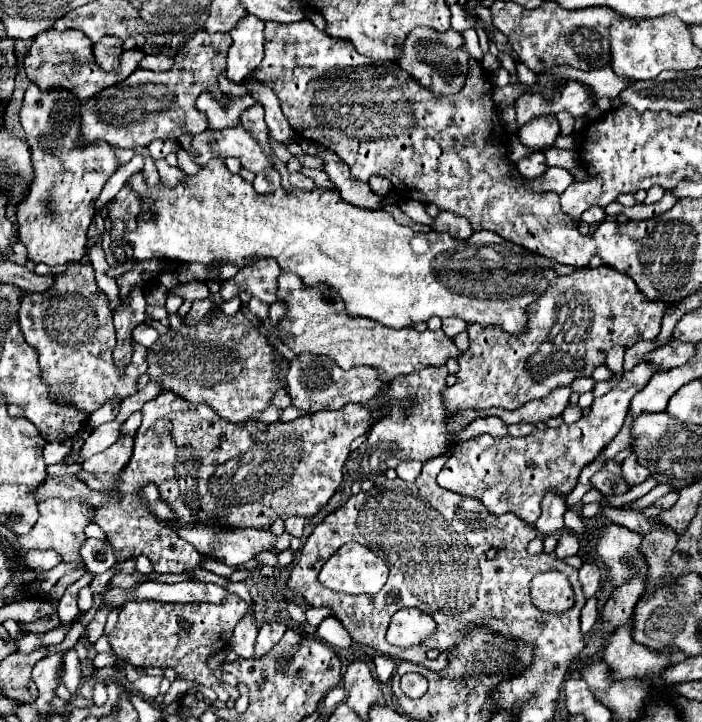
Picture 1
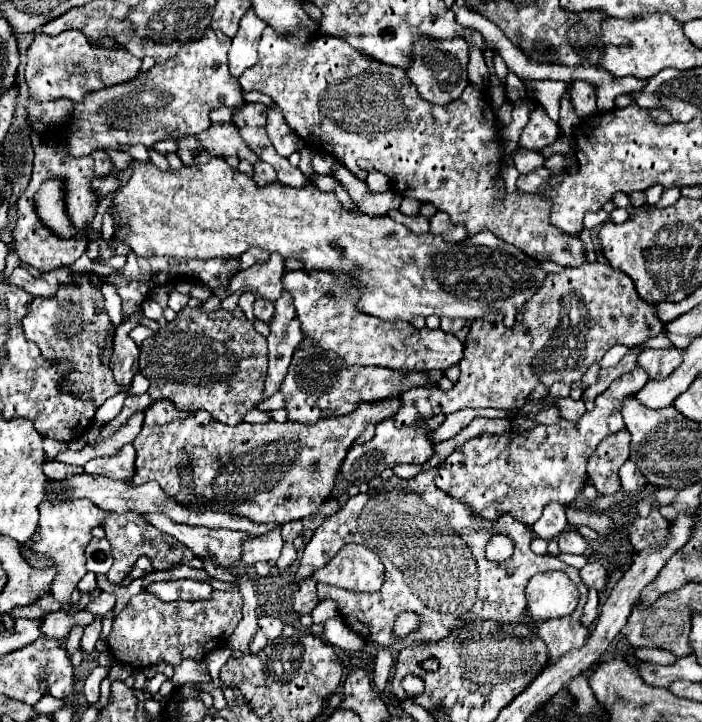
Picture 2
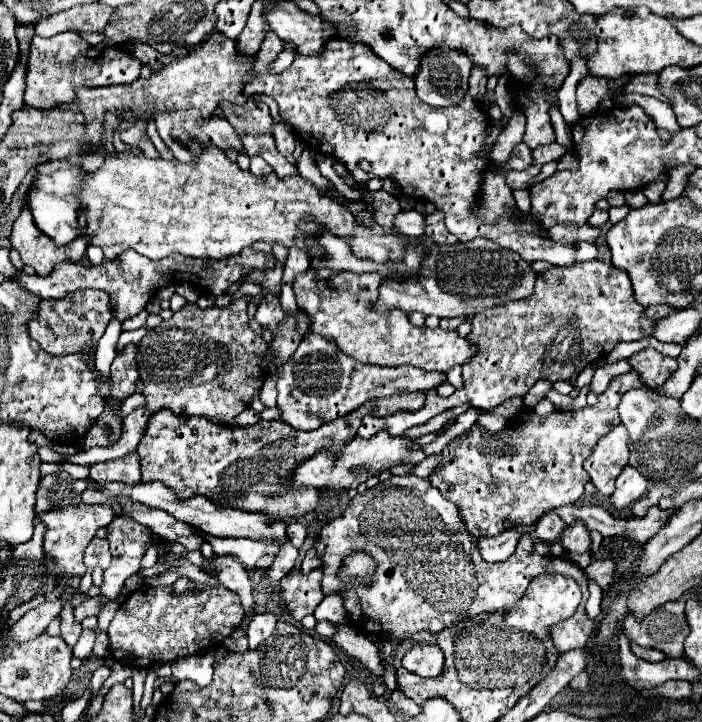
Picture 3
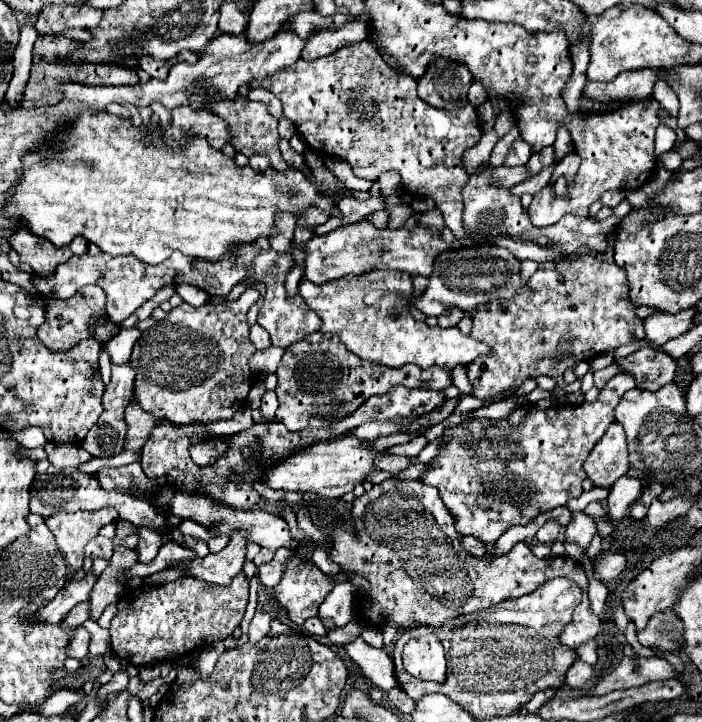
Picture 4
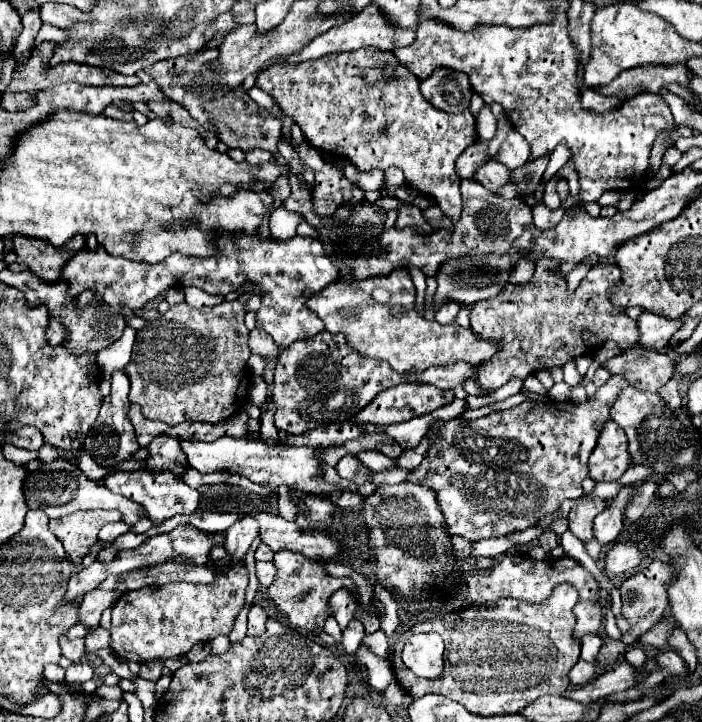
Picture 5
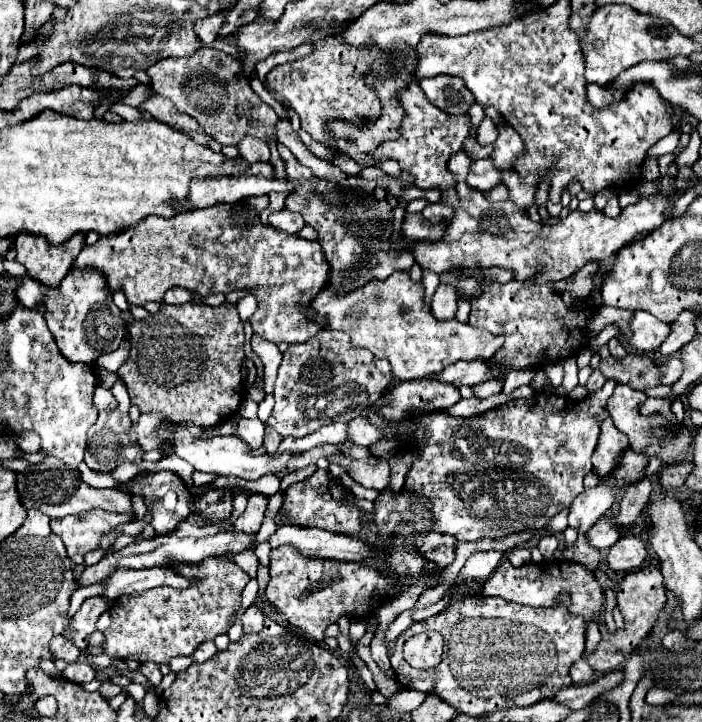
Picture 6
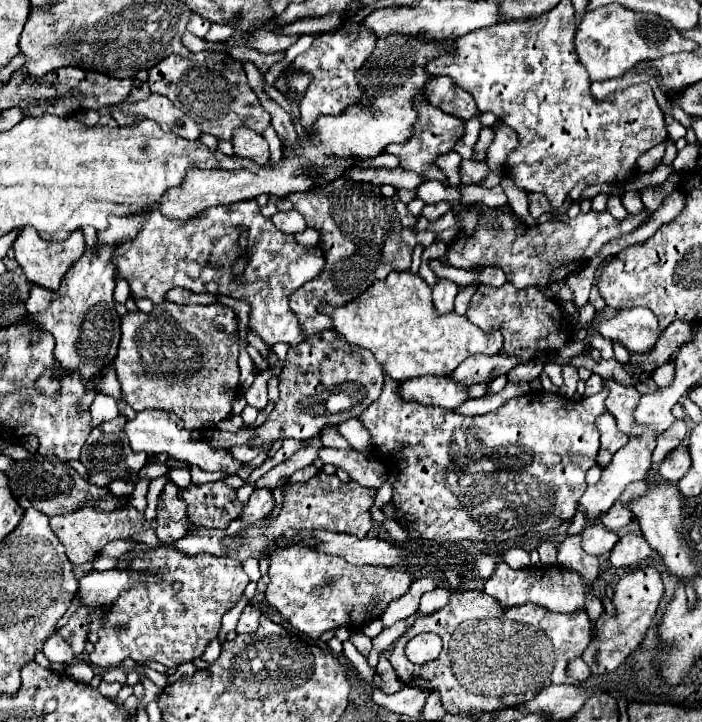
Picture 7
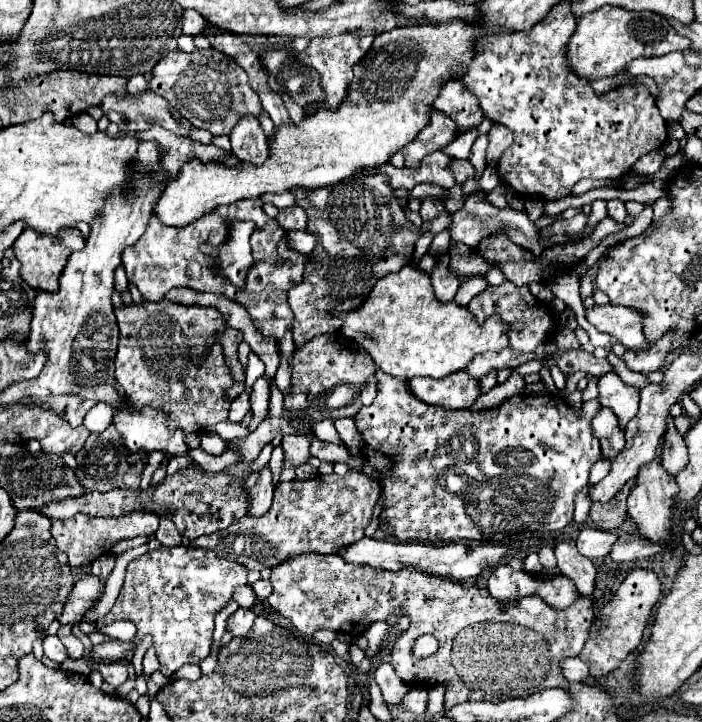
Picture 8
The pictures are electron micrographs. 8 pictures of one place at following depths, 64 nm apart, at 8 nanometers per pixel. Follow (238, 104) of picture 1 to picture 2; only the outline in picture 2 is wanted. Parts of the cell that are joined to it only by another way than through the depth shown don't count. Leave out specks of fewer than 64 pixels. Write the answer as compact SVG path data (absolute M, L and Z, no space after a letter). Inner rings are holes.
M216 108L216 110L212 110L210 112L210 122L220 122L220 124L224 124L224 122L232 122L232 108Z

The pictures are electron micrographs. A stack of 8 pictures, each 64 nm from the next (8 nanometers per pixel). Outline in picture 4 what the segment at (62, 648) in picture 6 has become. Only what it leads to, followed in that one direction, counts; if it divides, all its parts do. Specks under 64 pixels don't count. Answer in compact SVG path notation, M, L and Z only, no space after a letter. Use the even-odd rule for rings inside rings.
M78 626L74 636L72 636L72 640L68 642L68 656L76 658L76 660L86 658L86 654L88 654L88 640L90 640L90 634L84 630L84 626Z

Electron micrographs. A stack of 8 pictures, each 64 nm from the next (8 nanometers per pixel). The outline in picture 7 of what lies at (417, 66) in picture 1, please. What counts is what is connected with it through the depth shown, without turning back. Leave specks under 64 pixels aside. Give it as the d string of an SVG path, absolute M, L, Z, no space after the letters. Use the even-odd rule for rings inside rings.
M436 76L426 84L426 96L428 102L436 108L440 108L446 114L452 114L460 120L470 120L480 114L476 108L474 98L462 90L450 76Z

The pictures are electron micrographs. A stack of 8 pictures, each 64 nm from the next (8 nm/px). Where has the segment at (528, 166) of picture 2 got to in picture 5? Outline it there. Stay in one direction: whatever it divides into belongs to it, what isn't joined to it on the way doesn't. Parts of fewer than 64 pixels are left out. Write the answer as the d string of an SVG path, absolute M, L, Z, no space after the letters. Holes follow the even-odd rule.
M510 130L510 134L506 136L506 140L502 142L502 146L500 146L498 154L496 154L496 160L500 164L504 164L506 168L514 170L514 168L524 166L528 156L530 156L528 142L516 130Z

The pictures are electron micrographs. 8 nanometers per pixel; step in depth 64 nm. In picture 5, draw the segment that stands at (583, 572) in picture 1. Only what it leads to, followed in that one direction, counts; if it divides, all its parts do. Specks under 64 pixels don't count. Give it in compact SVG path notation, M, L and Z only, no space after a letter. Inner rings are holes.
M618 542L606 556L606 570L612 574L628 572L642 562L642 552L636 542Z

